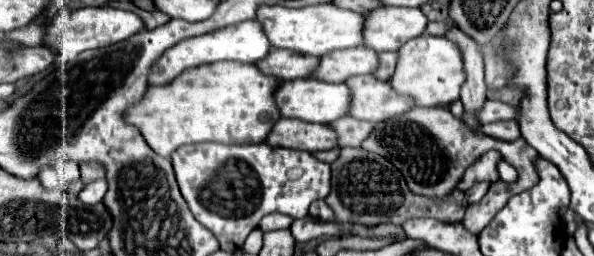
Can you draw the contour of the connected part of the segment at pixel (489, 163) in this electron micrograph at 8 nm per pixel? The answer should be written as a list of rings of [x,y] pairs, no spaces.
[[[490,150],[488,154],[482,154],[478,158],[478,162],[474,162],[466,170],[466,174],[464,174],[464,178],[462,178],[458,188],[466,190],[466,188],[470,188],[470,186],[474,186],[478,182],[484,182],[484,180],[490,182],[490,184],[498,182],[500,180],[500,176],[498,176],[498,162],[500,160],[502,160],[502,154],[498,150]]]

